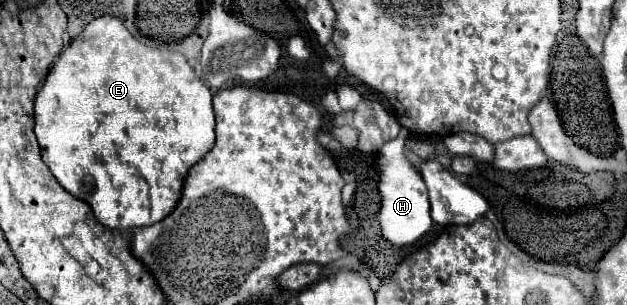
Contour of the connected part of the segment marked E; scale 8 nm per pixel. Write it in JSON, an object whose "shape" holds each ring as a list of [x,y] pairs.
{"shape":[[[101,17],[91,21],[83,35],[73,41],[61,55],[59,61],[53,65],[51,73],[47,75],[43,87],[37,93],[35,99],[35,135],[41,147],[41,159],[45,161],[45,165],[51,169],[51,173],[55,175],[55,179],[59,181],[59,185],[75,195],[77,199],[85,201],[95,219],[109,229],[135,229],[135,227],[149,227],[155,225],[159,221],[163,221],[169,213],[173,213],[173,209],[177,207],[179,199],[181,199],[181,189],[185,183],[185,177],[189,173],[189,169],[195,165],[195,161],[199,161],[211,147],[215,141],[215,113],[213,113],[213,103],[211,103],[211,89],[195,75],[195,71],[189,67],[187,59],[181,53],[171,53],[171,51],[163,51],[163,49],[153,49],[147,47],[143,43],[139,43],[137,39],[131,37],[131,33],[125,29],[125,25],[121,25],[121,19],[115,17]]]}

